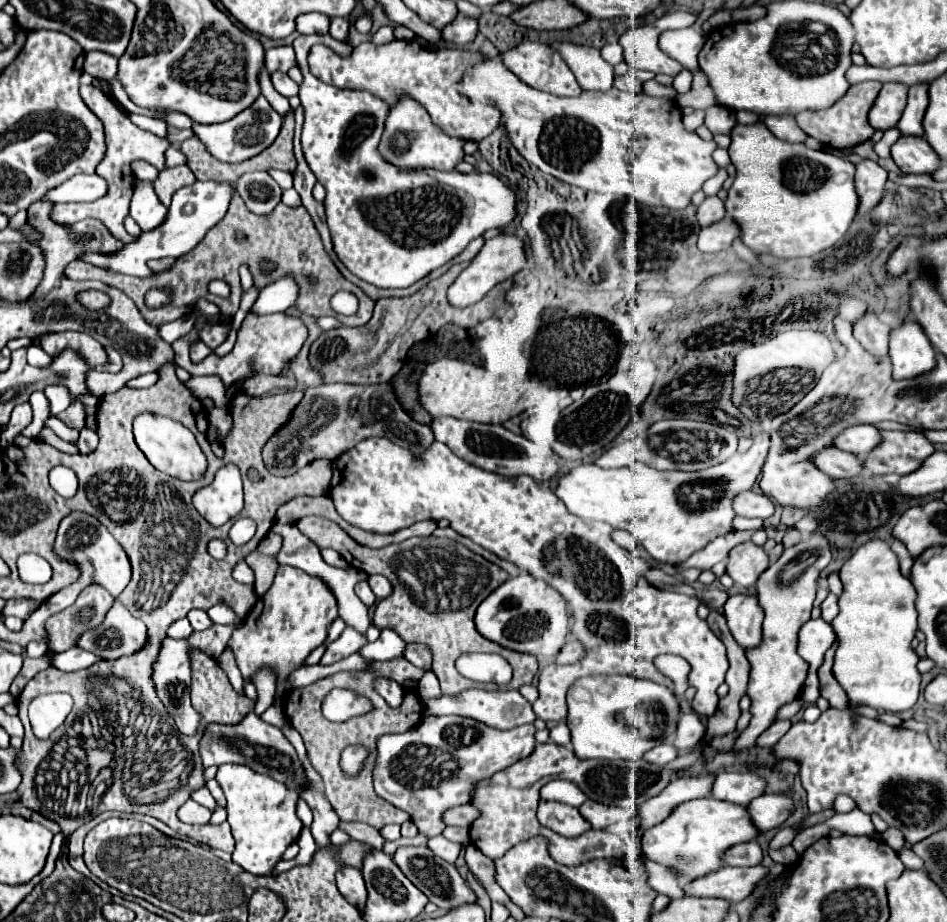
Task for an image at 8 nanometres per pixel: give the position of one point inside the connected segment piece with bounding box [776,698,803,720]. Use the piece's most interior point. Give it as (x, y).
(787, 711)

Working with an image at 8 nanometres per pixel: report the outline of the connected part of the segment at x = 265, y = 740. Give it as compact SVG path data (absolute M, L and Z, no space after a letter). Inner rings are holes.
M250 711L250 715L246 715L246 719L242 719L242 723L236 723L234 727L210 723L200 739L200 757L202 757L204 767L222 765L222 763L248 765L258 773L272 775L274 779L278 779L280 783L286 783L294 791L300 791L308 783L290 741L282 735L278 727L264 723L254 711ZM298 773L300 773L300 779L298 779Z

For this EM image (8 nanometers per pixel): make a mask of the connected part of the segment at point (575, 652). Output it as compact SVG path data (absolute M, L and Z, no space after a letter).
M568 635L568 639L566 639L560 655L556 655L554 663L556 663L556 665L570 665L570 663L576 663L582 655L584 655L582 645L580 645L572 635Z

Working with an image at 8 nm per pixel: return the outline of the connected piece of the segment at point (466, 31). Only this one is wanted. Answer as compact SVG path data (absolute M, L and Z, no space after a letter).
M460 13L460 17L442 31L442 41L444 41L444 45L462 47L462 45L472 43L476 39L476 35L478 35L478 23Z

